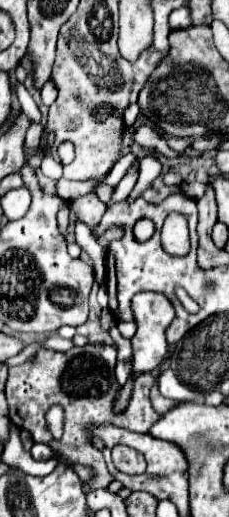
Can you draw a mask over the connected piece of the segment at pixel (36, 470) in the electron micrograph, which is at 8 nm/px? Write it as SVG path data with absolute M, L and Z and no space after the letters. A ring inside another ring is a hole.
M28 452L28 474L30 476L48 476L56 468L56 460L34 460L32 454Z

